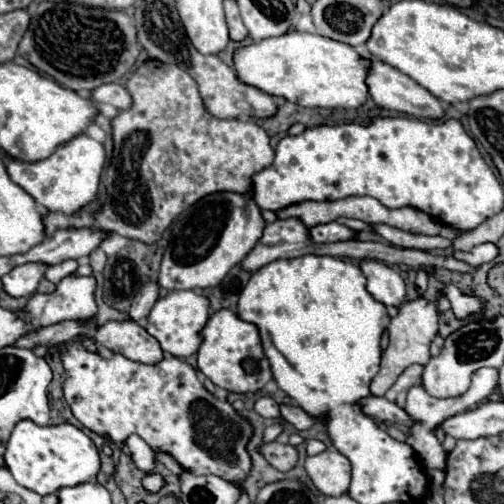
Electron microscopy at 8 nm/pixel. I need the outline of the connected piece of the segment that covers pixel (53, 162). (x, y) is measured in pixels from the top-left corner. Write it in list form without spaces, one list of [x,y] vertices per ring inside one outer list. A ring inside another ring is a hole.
[[[81,134],[71,142],[59,146],[49,158],[39,162],[21,162],[5,156],[7,172],[15,184],[19,184],[25,192],[29,192],[37,204],[45,206],[49,212],[77,214],[81,208],[89,206],[99,196],[101,172],[105,166],[105,148],[101,142]]]

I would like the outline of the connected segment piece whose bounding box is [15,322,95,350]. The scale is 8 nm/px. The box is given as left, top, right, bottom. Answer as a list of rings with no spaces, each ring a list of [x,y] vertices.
[[[59,322],[55,326],[49,326],[49,328],[39,328],[37,332],[33,334],[27,334],[27,336],[21,336],[15,346],[17,348],[29,348],[33,350],[35,346],[57,346],[57,344],[63,344],[67,340],[71,340],[73,336],[77,334],[83,334],[87,332],[89,328],[95,328],[95,322],[91,322],[89,326],[83,326],[79,322]]]

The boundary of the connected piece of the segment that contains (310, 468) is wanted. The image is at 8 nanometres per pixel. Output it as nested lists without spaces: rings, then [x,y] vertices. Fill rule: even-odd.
[[[335,448],[307,458],[305,470],[323,496],[343,496],[349,488],[351,464]]]

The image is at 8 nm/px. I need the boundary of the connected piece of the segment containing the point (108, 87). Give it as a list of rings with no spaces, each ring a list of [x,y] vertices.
[[[103,84],[93,90],[91,100],[97,104],[111,104],[117,110],[127,110],[133,104],[133,100],[123,84]]]

